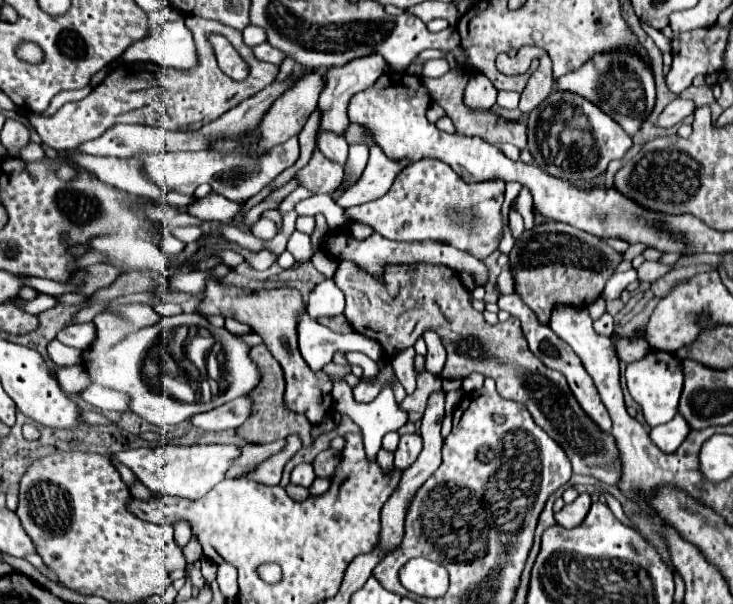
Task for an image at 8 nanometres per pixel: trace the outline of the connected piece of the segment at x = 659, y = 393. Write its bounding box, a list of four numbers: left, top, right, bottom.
[626,349,684,427]

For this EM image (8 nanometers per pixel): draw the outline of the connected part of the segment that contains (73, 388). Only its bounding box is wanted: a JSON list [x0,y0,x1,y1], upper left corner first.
[56,365,90,393]

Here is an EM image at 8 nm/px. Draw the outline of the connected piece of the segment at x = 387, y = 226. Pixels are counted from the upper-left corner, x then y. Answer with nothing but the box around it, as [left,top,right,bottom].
[344,159,502,259]

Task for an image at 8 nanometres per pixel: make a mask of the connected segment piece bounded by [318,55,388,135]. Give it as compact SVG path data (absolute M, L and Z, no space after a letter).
M368 55L368 57L352 59L350 63L342 65L342 67L326 69L324 71L324 89L322 89L322 95L320 95L320 101L318 101L320 107L322 107L322 113L324 113L320 129L328 129L328 131L342 135L349 123L347 108L352 95L356 95L364 89L370 89L384 71L388 71L388 67L386 67L386 61L380 55Z

